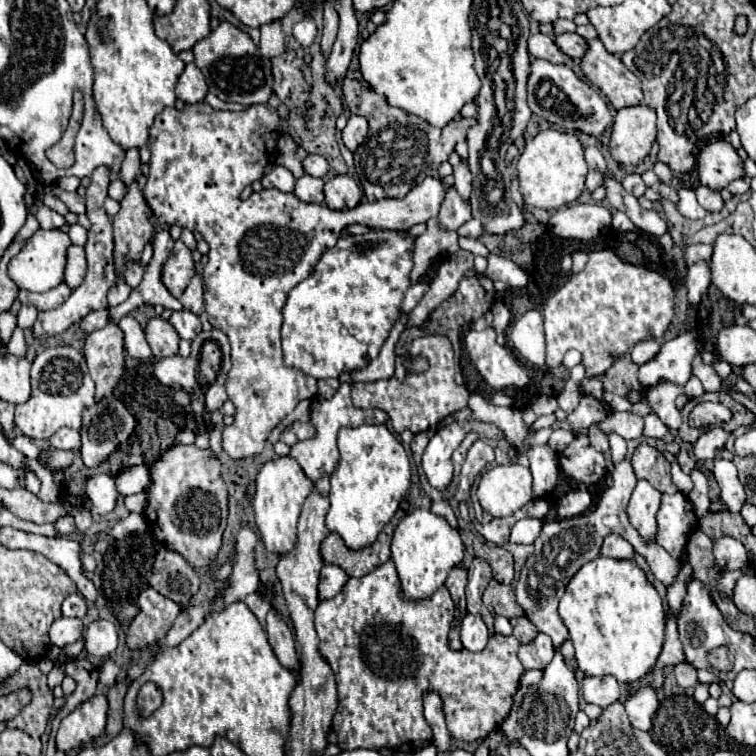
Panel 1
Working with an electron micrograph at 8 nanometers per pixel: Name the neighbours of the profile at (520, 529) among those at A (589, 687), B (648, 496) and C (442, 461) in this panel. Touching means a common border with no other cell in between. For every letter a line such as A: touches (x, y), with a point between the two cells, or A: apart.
A: apart
B: apart
C: apart

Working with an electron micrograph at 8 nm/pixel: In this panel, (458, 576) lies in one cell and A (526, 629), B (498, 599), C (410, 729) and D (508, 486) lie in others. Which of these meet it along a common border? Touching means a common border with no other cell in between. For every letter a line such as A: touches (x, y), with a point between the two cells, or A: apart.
A: apart
B: apart
C: touches (448, 591)
D: apart

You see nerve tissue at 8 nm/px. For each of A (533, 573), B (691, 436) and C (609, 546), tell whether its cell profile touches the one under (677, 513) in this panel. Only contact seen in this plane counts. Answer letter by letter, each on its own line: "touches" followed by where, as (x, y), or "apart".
A: touches (666, 551)
B: apart
C: apart

